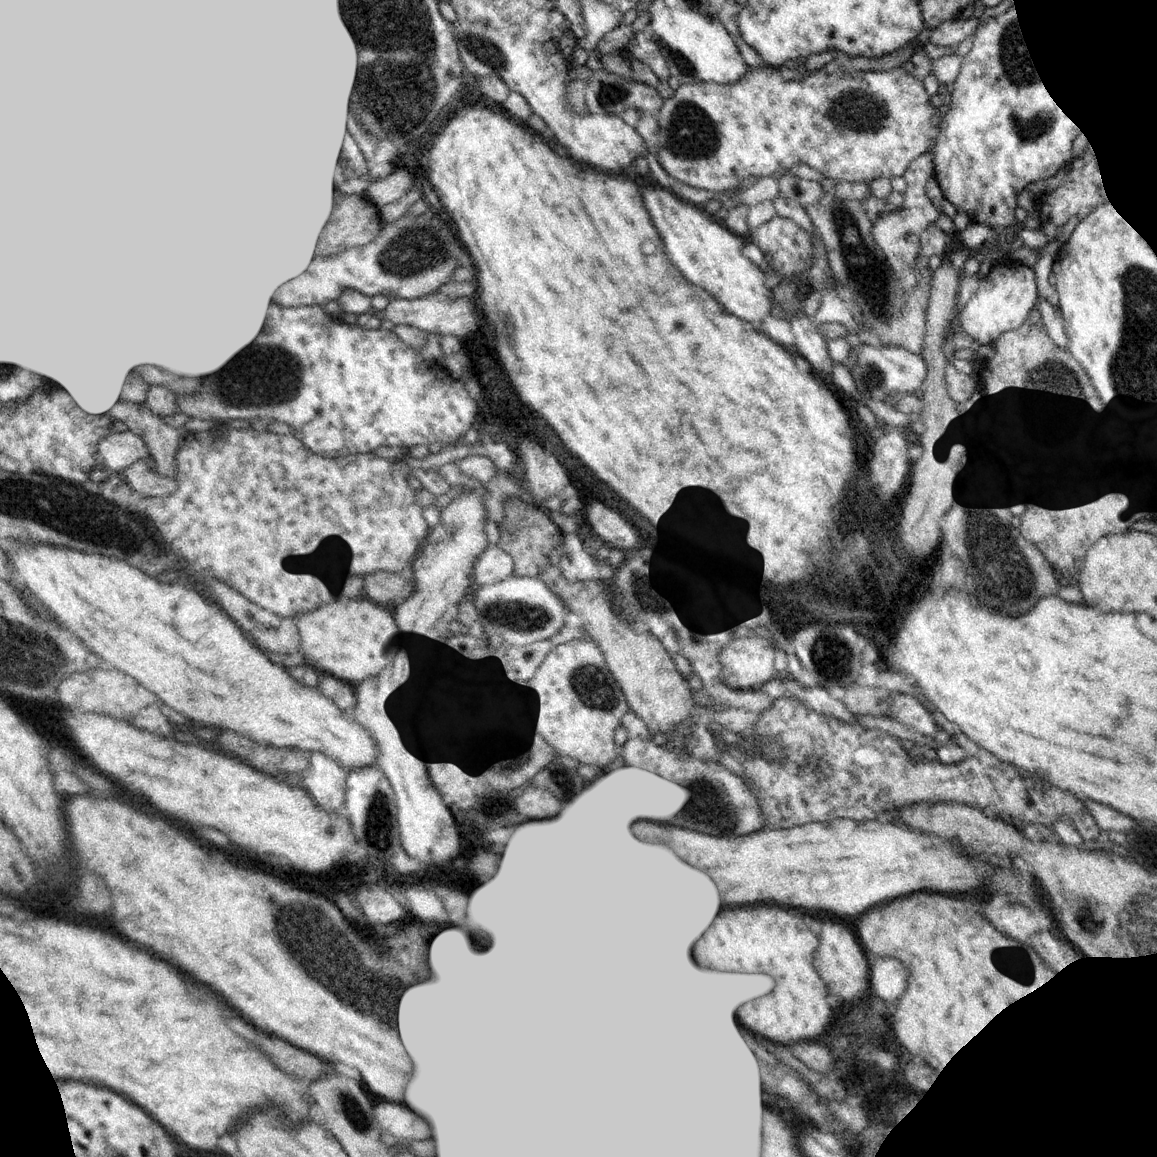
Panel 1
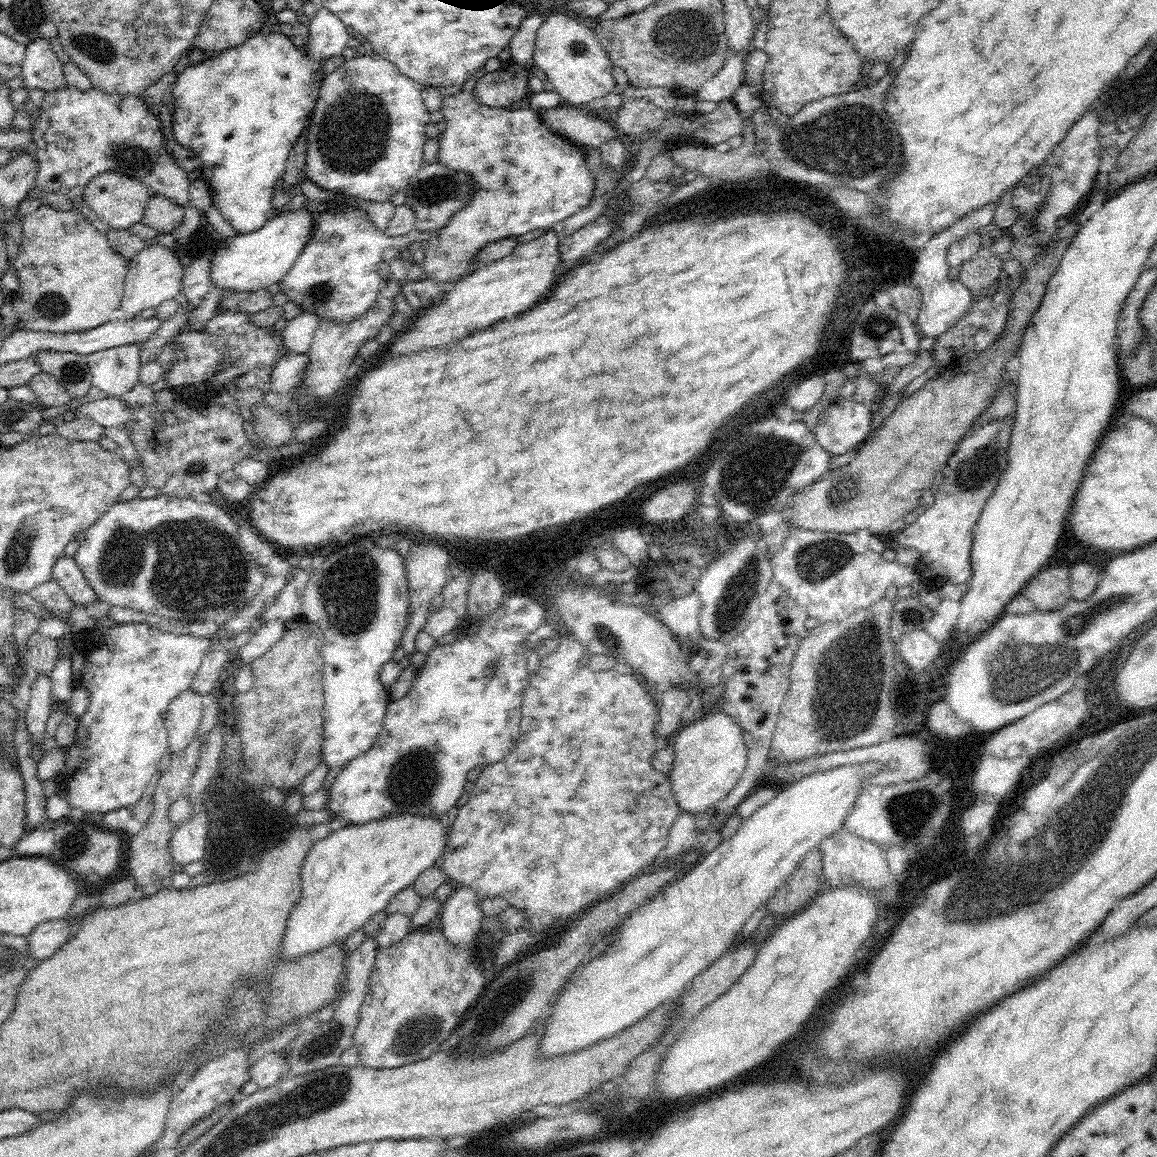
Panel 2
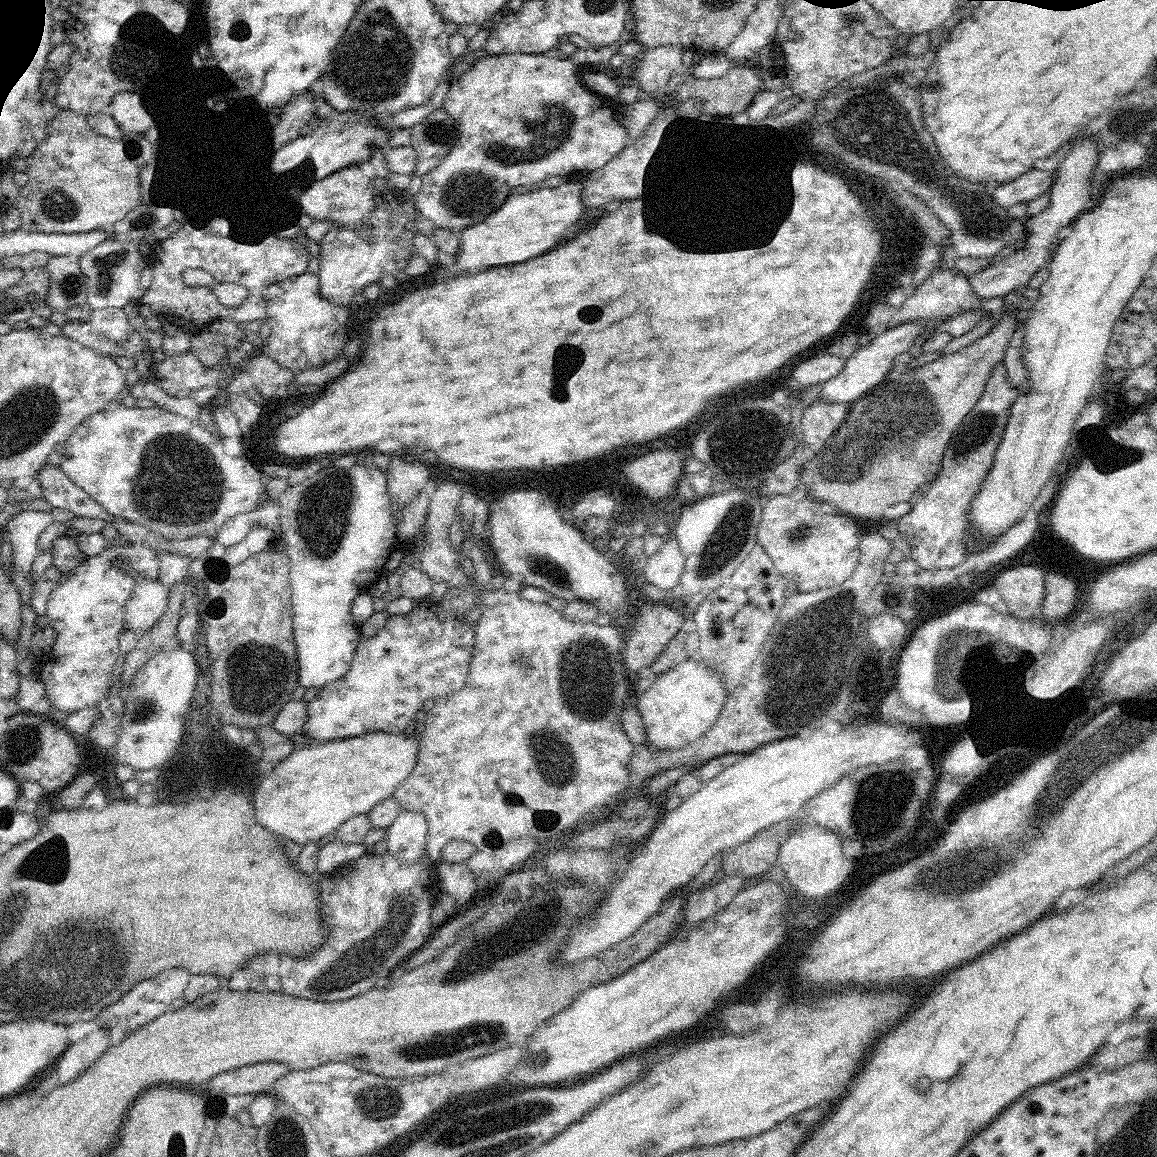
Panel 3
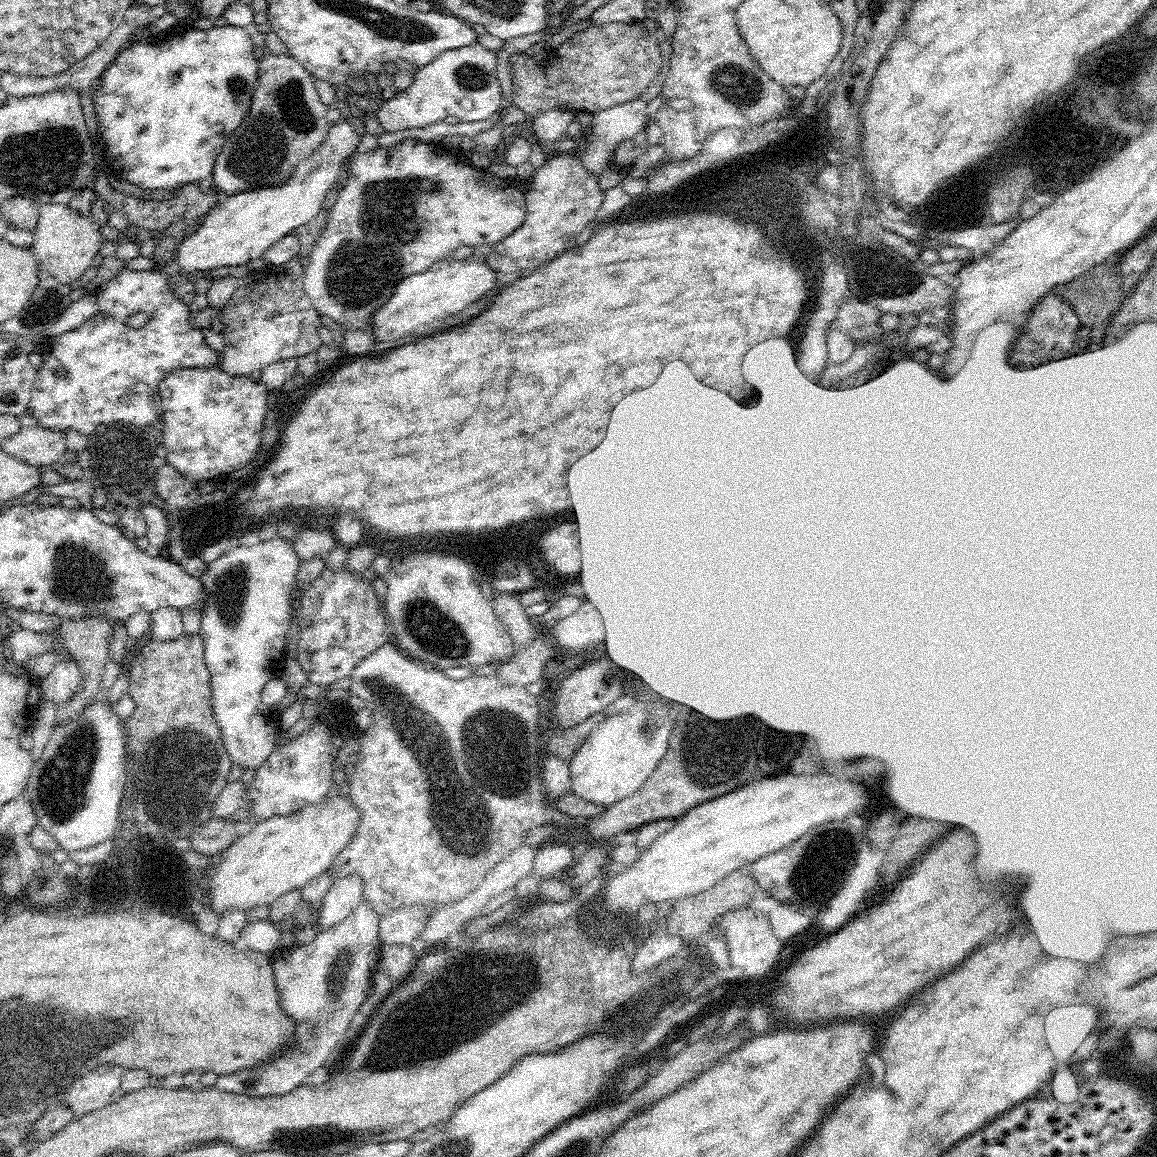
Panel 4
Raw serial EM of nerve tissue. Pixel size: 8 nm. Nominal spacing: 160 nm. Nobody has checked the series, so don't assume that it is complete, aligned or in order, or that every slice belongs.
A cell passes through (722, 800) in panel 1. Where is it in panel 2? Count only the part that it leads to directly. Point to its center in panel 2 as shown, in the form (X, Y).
(943, 534)

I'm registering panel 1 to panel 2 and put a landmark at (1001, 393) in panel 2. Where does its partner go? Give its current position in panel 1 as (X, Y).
(813, 811)

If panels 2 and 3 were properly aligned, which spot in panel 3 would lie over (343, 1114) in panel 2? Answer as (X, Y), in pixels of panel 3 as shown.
(263, 1044)

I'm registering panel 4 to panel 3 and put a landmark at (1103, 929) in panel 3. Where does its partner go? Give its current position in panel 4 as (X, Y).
(1028, 982)

